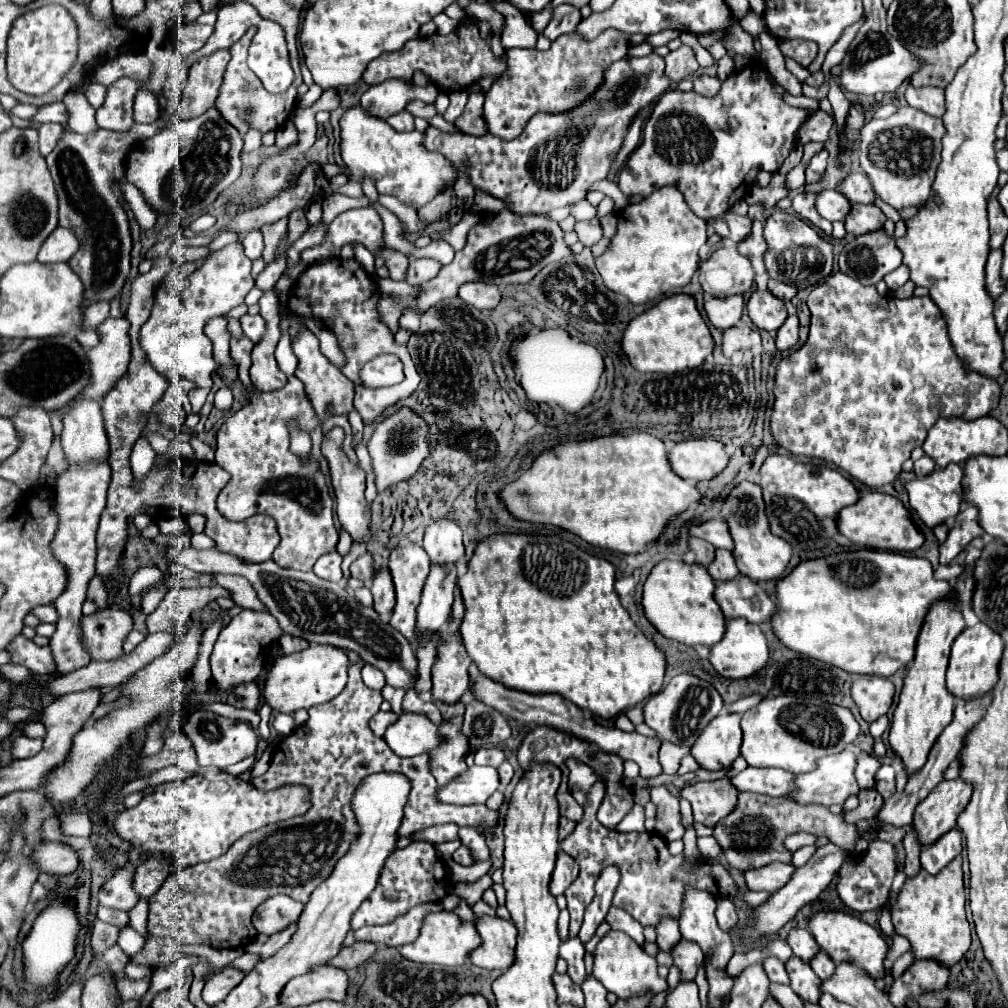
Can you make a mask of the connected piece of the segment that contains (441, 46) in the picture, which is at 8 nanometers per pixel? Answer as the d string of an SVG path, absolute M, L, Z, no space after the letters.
M464 18L460 26L450 32L448 36L428 36L428 38L416 38L404 44L404 48L396 52L386 52L384 56L378 56L372 60L362 76L366 84L380 84L388 78L412 78L416 70L422 70L432 78L438 90L462 90L474 82L478 82L484 76L500 76L504 72L504 60L496 60L492 50L490 50L490 40L492 40L492 30L490 24L484 20L474 20L474 18Z

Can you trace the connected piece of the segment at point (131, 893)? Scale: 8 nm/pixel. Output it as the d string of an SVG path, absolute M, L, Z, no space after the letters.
M132 866L118 868L116 874L110 880L106 880L102 884L100 892L98 892L100 904L108 906L108 908L118 908L118 910L126 910L128 912L140 900L140 896L134 890L132 876L134 876L134 868Z

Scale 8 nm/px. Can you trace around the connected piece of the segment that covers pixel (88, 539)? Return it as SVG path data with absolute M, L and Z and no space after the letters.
M88 460L88 464L72 466L66 474L56 480L56 498L58 498L58 516L60 526L52 542L52 550L62 564L68 568L68 586L66 592L54 602L60 620L56 624L56 634L50 638L50 648L56 658L56 672L68 674L78 670L90 662L90 654L84 648L84 640L80 634L80 616L82 605L90 578L94 578L94 562L96 562L96 528L100 522L100 514L106 506L106 490L110 484L110 464L108 460Z

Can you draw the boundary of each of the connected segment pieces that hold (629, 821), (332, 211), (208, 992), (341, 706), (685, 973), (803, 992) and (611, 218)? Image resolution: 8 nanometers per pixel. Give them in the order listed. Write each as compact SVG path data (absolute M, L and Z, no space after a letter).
M634 804L634 808L630 810L630 814L616 826L618 832L630 832L630 828L644 828L644 806Z
M332 194L332 196L326 196L322 202L322 210L324 210L322 218L326 222L332 222L336 218L336 214L344 212L346 208L360 208L360 206L372 206L372 202L366 196L350 198L350 196L342 196L342 194Z
M224 968L220 972L214 972L208 980L206 986L202 990L202 998L208 1006L218 1004L220 1000L224 1000L232 988L236 988L244 978L244 972L236 970L236 968Z
M364 662L350 664L346 688L330 702L312 706L306 724L298 726L290 736L276 744L270 768L262 776L254 776L252 784L265 792L280 788L282 784L312 786L312 808L288 822L270 824L236 840L224 856L218 856L192 868L176 870L162 888L150 896L148 936L144 948L130 958L134 964L152 970L174 964L180 954L178 946L206 944L212 948L238 948L246 946L258 932L252 928L252 912L266 898L286 894L306 904L312 888L324 882L336 860L348 852L352 836L356 836L356 822L352 820L350 796L356 784L372 772L396 770L412 780L412 792L404 807L404 820L400 832L416 834L428 826L454 822L458 826L492 830L498 824L498 812L488 810L484 804L452 806L440 804L434 798L436 780L428 772L428 756L400 758L382 738L376 738L368 728L368 720L380 710L382 694L364 686L360 678Z
M680 940L680 944L676 944L676 948L672 950L672 958L674 958L674 966L680 970L680 980L692 982L704 960L704 954L698 944Z
M792 956L786 964L786 970L788 970L788 976L790 976L790 986L792 990L804 1000L804 1002L812 1002L816 1004L822 996L822 990L820 990L820 978L812 972L810 964L804 964L800 958Z
M609 214L599 218L599 220L600 224L602 224L603 235L611 239L616 233L618 217L615 214Z

